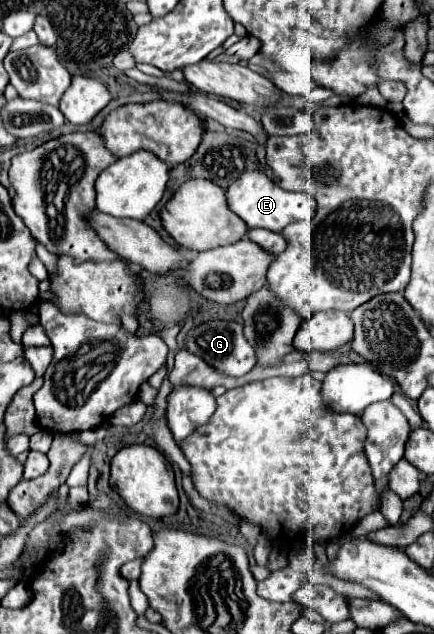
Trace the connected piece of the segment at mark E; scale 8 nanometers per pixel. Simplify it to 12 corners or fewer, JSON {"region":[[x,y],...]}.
{"region":[[261,170],[227,188],[249,228],[281,232],[313,218],[309,194],[287,192]]}

